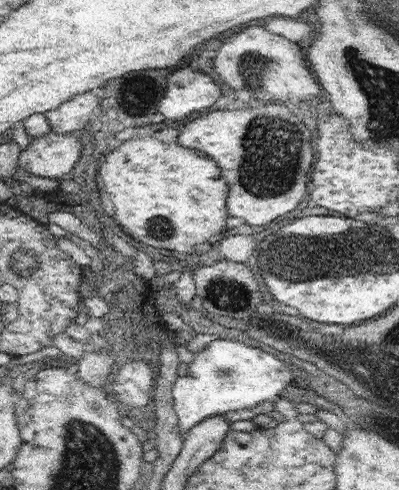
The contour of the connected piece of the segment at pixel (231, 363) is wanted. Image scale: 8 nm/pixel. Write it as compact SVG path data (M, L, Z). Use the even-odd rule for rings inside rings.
M222 338L210 341L205 349L194 353L194 360L188 364L188 372L178 376L172 386L180 433L184 436L204 419L227 411L253 409L264 401L277 402L291 384L296 385L292 381L290 368L260 348Z

